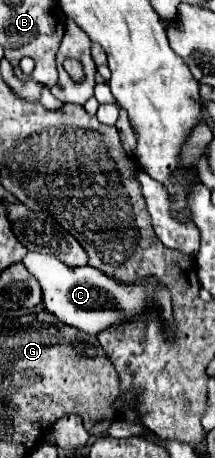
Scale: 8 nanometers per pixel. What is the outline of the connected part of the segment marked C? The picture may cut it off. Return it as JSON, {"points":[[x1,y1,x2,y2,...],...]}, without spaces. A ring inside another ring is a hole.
{"points":[[28,252,22,262,40,282,46,310,52,312,60,322,96,336,98,332,124,324,136,316,156,314,164,324,166,338,170,342,174,340,170,290,166,290,164,284,158,286,156,284,158,280,154,280,154,276,146,276,142,280,136,280,134,284,120,284,118,280,98,272,98,268,90,264,80,268,68,268,56,256,38,254,38,252]]}

